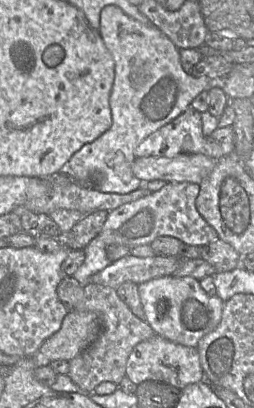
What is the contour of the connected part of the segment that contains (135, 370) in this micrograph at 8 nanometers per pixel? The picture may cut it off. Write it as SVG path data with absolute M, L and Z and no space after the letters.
M157 334L133 348L127 360L126 376L136 385L154 380L171 384L180 390L190 384L206 381L197 347L184 346Z

